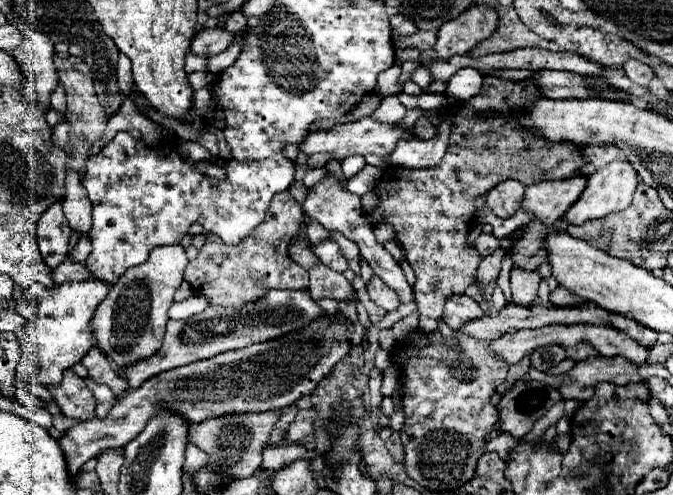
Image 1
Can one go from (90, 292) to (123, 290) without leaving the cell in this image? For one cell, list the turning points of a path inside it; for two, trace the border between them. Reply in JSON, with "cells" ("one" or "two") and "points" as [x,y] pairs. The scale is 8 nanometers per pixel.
{"cells":"two","points":[[95,344],[92,337],[92,315],[95,315],[96,307],[107,297],[112,285]]}

